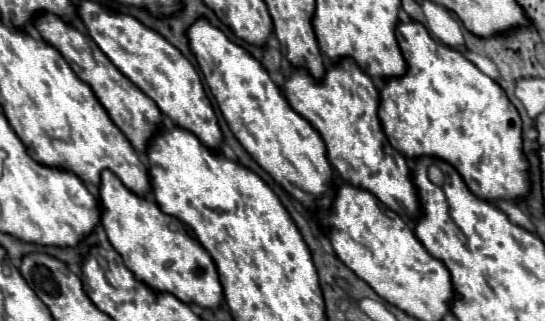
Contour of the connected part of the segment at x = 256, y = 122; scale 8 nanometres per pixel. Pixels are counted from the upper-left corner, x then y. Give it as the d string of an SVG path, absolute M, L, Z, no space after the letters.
M203 17L187 29L187 39L229 129L247 153L305 207L329 207L333 195L333 169L327 161L323 139L307 119L291 109L265 67L247 49L233 43L221 29Z

